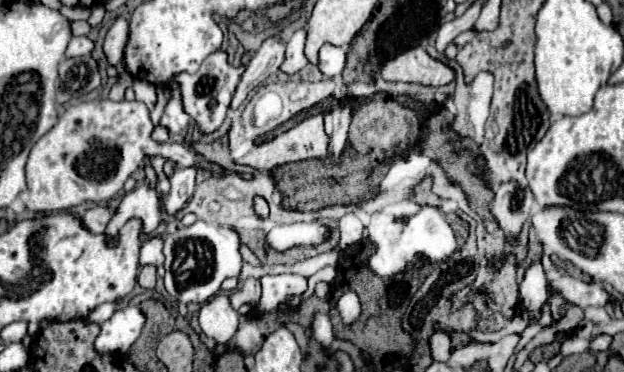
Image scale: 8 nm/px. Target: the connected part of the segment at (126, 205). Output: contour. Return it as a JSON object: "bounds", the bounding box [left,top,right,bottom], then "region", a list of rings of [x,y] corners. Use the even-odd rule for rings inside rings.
{"bounds":[106,183,160,237],"region":[[[146,183],[132,189],[130,193],[126,193],[118,205],[116,215],[112,217],[112,221],[106,227],[106,235],[114,237],[118,233],[118,229],[132,217],[140,217],[144,221],[142,231],[146,235],[150,235],[158,223],[160,223],[160,209],[158,209],[158,197],[156,197],[156,189],[150,189]]]}

